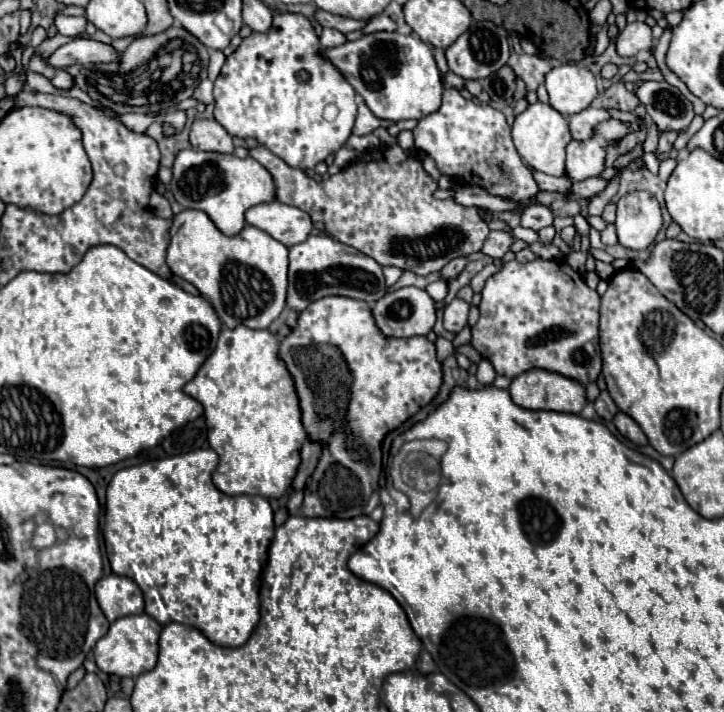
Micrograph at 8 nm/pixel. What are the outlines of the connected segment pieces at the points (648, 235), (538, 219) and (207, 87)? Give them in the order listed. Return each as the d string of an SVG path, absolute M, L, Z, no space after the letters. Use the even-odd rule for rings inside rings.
M631 191L617 201L617 237L627 249L647 249L663 225L657 199L647 191Z
M531 205L521 215L521 227L539 231L539 229L543 229L547 225L553 225L553 213L545 205Z
M203 79L201 83L199 83L199 87L195 89L195 99L199 101L199 103L203 103L203 105L209 105L209 103L213 103L213 83L209 81L209 79Z

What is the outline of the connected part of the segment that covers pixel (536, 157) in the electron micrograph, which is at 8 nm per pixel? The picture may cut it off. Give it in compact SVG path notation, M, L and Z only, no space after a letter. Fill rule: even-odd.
M533 103L529 105L521 115L515 117L513 123L513 143L517 153L523 157L523 161L541 173L563 177L565 175L565 147L571 141L571 133L567 127L567 119L557 113L547 103Z

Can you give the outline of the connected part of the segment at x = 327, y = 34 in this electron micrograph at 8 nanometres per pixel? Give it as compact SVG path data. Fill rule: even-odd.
M323 29L319 35L319 41L321 41L321 47L337 47L337 45L345 43L347 39L337 29Z

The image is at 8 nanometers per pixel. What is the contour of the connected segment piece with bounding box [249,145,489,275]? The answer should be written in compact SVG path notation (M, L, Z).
M263 145L249 149L249 155L271 171L277 187L277 199L281 203L303 209L305 213L309 213L309 217L315 223L317 221L325 223L325 229L333 239L373 257L383 267L395 265L403 271L429 275L433 271L441 271L455 257L467 257L471 253L477 253L485 237L489 235L489 227L481 219L477 207L463 207L451 199L445 201L433 199L433 191L437 191L437 183L423 171L421 161L407 155L399 145L391 149L377 149L367 155L363 153L349 167L341 169L337 175L331 175L321 183L311 179L303 169L295 169L287 165L281 157L277 157Z

